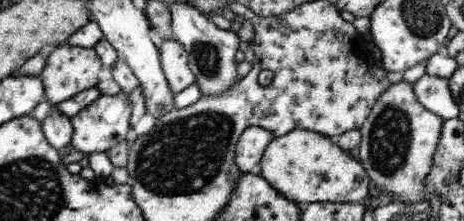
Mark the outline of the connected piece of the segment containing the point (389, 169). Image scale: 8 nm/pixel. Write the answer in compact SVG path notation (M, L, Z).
M401 79L376 100L361 125L359 162L369 174L372 191L389 194L405 203L423 201L425 176L429 174L439 144L443 120L417 102L414 84Z

